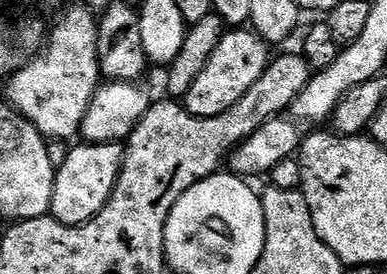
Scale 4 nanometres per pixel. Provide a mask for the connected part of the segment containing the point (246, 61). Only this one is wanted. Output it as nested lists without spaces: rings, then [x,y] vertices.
[[[237,27],[226,32],[215,55],[211,55],[207,67],[203,67],[203,71],[199,71],[199,79],[195,79],[195,83],[191,83],[191,91],[187,91],[187,95],[183,98],[185,109],[196,117],[214,117],[227,111],[235,103],[239,103],[239,99],[243,99],[243,95],[247,95],[247,91],[251,91],[255,79],[259,79],[259,75],[263,75],[270,60],[270,46],[261,40],[256,31]]]

